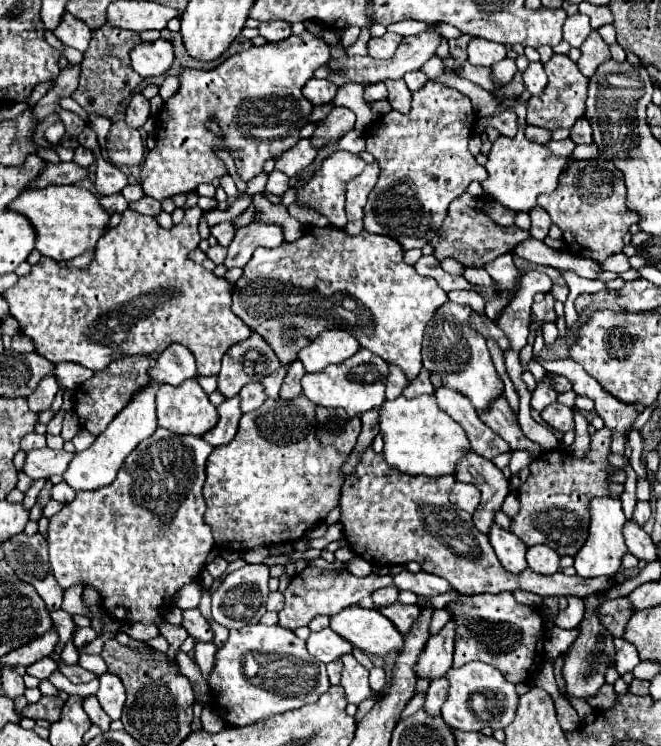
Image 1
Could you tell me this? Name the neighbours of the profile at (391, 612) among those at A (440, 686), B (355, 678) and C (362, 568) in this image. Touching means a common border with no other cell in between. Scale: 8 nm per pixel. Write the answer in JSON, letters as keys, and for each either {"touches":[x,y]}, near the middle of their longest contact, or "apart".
{"A":"apart","B":"apart","C":"apart"}

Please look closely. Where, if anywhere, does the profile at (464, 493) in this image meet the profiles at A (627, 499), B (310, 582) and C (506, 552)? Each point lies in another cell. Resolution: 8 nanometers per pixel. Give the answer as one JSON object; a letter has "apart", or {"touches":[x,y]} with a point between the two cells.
{"A":"apart","B":"apart","C":"apart"}

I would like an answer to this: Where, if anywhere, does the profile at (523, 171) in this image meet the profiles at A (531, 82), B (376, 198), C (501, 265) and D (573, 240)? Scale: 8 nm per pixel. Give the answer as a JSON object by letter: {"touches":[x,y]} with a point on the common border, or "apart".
{"A":"apart","B":{"touches":[487,173]},"C":"apart","D":{"touches":[557,182]}}

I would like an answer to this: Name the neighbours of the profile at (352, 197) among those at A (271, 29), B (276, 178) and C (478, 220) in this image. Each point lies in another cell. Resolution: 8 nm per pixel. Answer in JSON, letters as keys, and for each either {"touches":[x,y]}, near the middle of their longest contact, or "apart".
{"A":"apart","B":"apart","C":"apart"}

